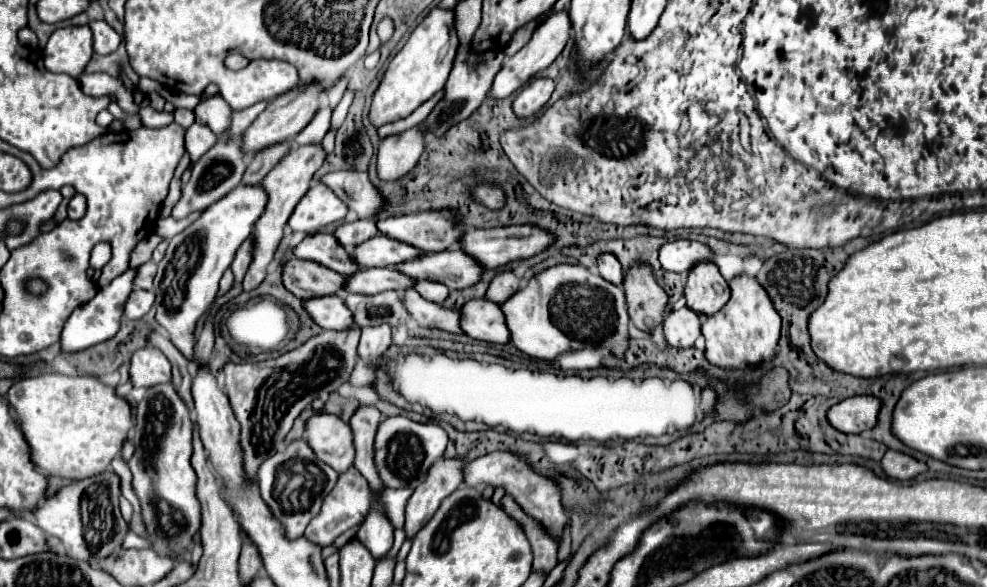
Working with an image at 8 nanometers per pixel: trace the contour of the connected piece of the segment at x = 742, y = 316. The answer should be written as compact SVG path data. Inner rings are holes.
M738 275L728 281L730 299L728 303L712 313L702 317L702 335L706 337L706 357L720 367L740 367L756 365L762 361L770 361L774 357L774 349L780 337L780 317L762 289L762 285L752 275Z

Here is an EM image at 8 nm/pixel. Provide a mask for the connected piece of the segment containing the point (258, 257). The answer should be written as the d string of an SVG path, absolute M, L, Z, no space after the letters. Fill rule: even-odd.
M312 143L312 145L298 145L298 147L290 149L290 153L264 177L262 185L268 191L270 199L268 199L268 205L266 205L262 217L254 225L254 233L252 233L254 235L254 261L250 263L248 273L246 273L244 281L242 281L242 287L246 291L250 291L256 285L260 285L262 279L266 277L266 265L274 257L274 251L276 251L276 247L278 247L278 243L282 239L282 229L284 229L292 209L296 207L296 203L308 191L314 173L322 167L324 161L326 161L326 151L322 149L322 145L316 145L316 143Z

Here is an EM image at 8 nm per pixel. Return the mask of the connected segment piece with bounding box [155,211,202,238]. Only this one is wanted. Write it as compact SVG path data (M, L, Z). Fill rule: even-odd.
M202 211L191 213L186 218L178 221L172 217L168 217L166 219L158 218L155 222L155 233L164 238L171 238L177 235L179 232L182 232L187 227L187 225L196 221L201 213Z

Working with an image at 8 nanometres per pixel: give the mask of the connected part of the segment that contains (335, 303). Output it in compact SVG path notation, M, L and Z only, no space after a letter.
M324 295L324 297L306 299L306 301L302 301L302 307L314 319L314 323L320 325L322 329L342 331L342 329L350 329L350 325L354 325L350 321L350 311L346 309L346 305L342 305L340 295L328 295L328 297Z

